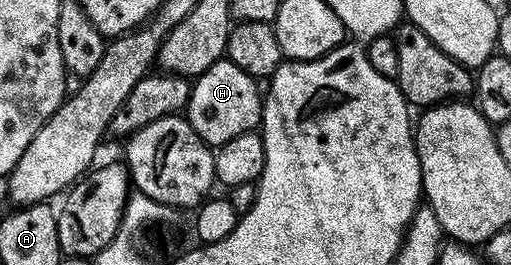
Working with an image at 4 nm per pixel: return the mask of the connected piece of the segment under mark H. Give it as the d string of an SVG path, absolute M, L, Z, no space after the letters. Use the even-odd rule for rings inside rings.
M229 60L212 64L207 71L193 79L190 100L186 103L185 118L202 137L207 146L221 148L233 143L241 134L259 129L262 121L263 95L258 94L259 83L248 72Z

